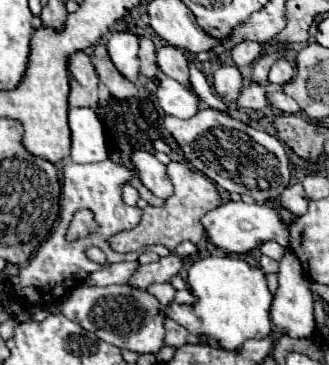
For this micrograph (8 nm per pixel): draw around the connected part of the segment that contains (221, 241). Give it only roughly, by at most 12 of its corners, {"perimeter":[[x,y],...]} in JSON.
{"perimeter":[[222,203],[202,217],[206,241],[244,255],[270,239],[288,247],[276,209]]}

